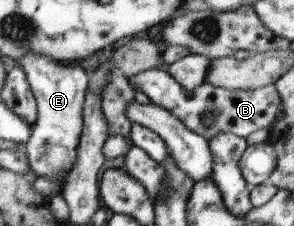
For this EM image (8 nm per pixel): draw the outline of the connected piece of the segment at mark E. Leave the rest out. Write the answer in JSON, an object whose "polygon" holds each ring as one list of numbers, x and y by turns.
{"polygon":[[27,53,21,61,17,62,18,65,21,65,25,70,25,73,28,75,29,83,32,85,33,93,36,94,36,98,38,101,38,120,36,121,36,125,34,126,34,130,32,131,31,140,26,144,26,157,28,158,29,165,31,169,35,172,35,175,39,177,51,177,51,179,57,179,57,181,61,181,63,183,63,187,65,187,65,180,69,177,69,173,71,173,71,169,75,167,75,161,77,161,77,151,79,151,79,144,81,143,81,136,84,133,84,107,85,107,85,97,87,96,87,89,89,87,89,79,90,74,76,63,59,63,57,59,53,59,53,57,45,57,45,55,41,55,41,53]]}

